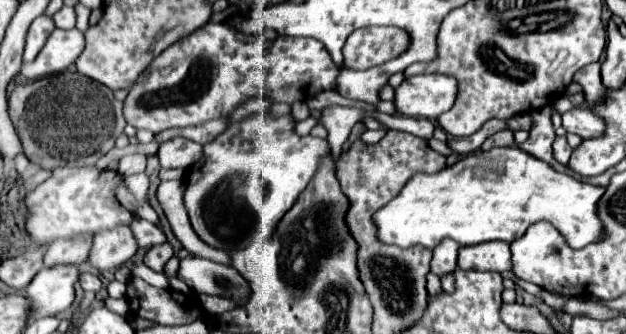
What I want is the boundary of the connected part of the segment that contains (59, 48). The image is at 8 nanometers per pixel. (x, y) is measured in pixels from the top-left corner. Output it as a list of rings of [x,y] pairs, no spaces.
[[[54,30],[46,40],[44,48],[36,56],[34,62],[22,64],[22,76],[28,80],[38,80],[50,74],[64,72],[68,66],[76,62],[76,58],[84,50],[84,34],[74,30]]]

